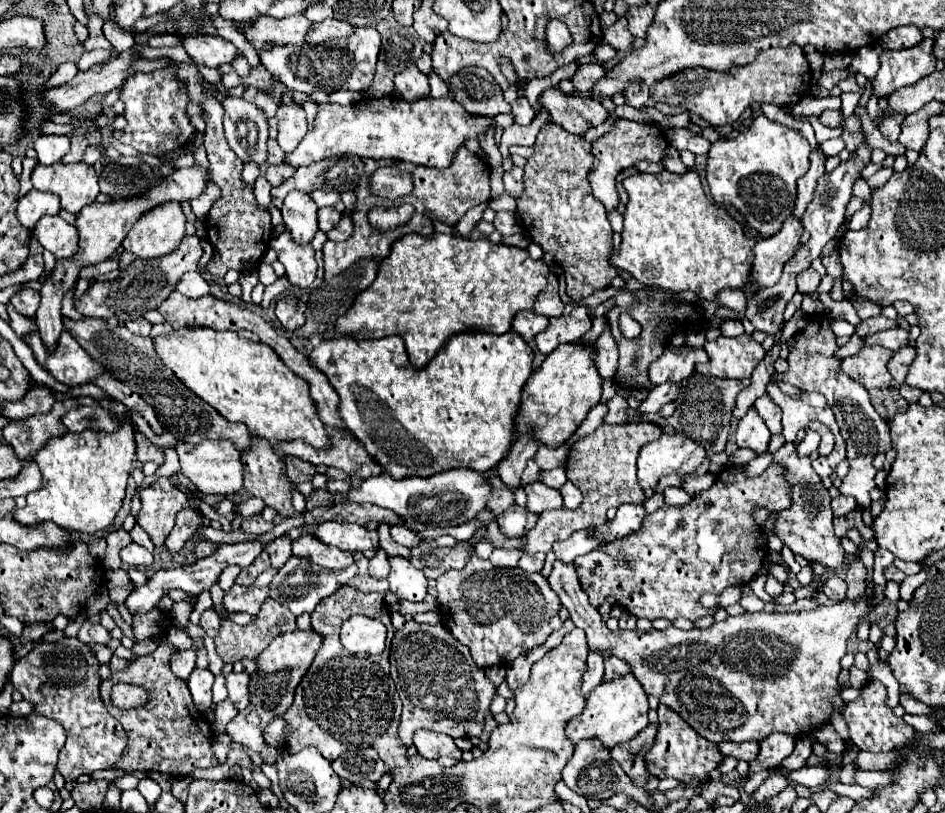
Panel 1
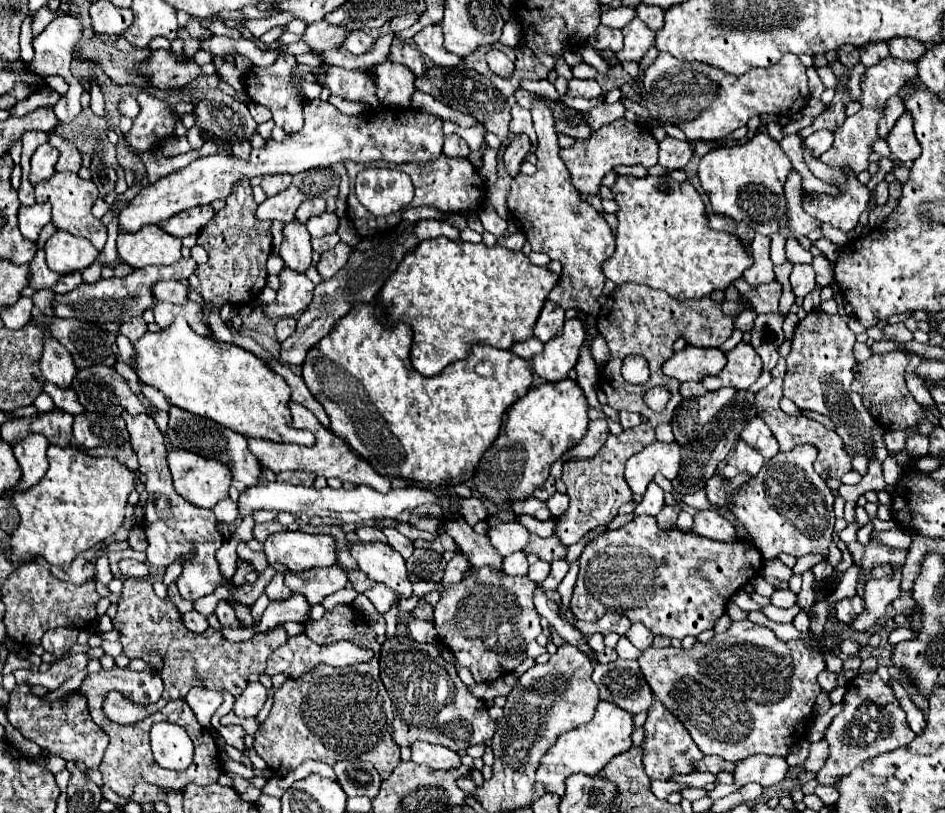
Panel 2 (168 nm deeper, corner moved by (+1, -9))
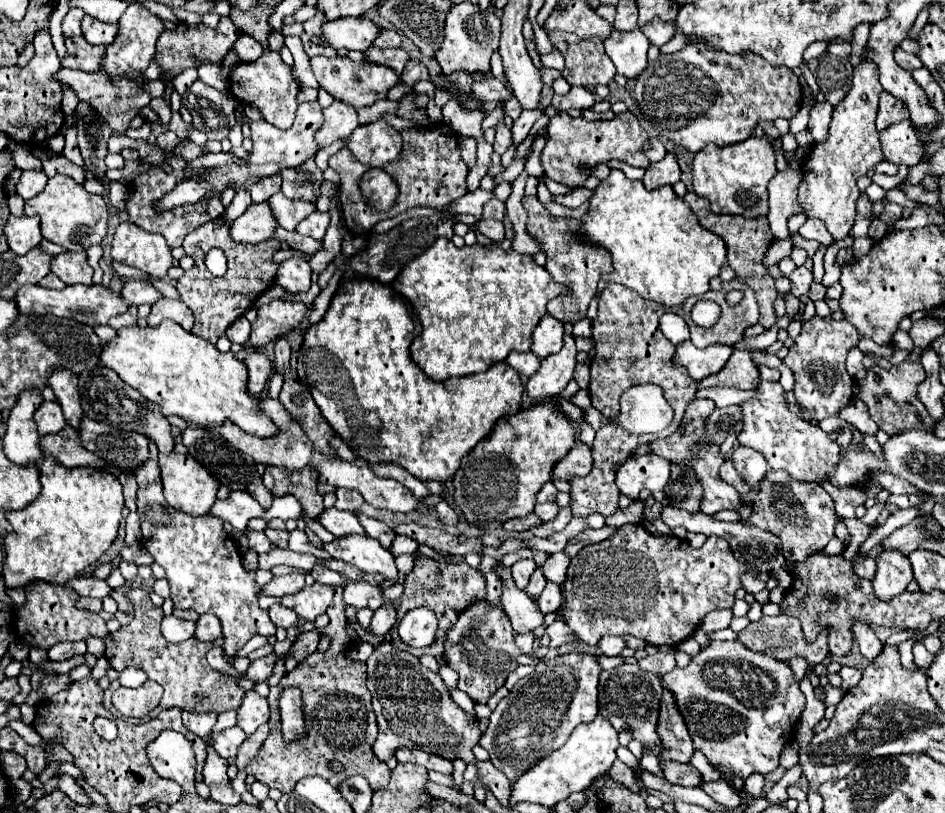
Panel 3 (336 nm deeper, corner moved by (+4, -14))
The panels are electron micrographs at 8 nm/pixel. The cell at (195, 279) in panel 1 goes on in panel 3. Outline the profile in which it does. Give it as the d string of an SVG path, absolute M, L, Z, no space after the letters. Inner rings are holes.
M126 280L122 284L120 294L126 304L134 304L134 306L154 304L158 298L162 298L162 294L146 280Z

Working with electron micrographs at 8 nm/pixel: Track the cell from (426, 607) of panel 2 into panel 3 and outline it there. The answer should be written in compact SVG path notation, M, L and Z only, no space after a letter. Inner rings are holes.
M416 554L416 560L414 560L414 568L412 572L406 576L404 580L404 594L398 598L398 600L388 600L384 598L384 604L386 606L394 606L397 612L397 622L390 629L389 634L392 637L391 644L394 648L400 651L407 651L413 656L419 658L424 654L430 654L430 656L442 656L444 654L444 641L446 640L446 634L448 630L452 628L452 624L456 624L456 618L460 612L464 612L464 608L476 604L476 602L484 602L486 600L486 578L470 568L466 562L460 562L460 564L452 564L452 562L444 562L444 560L434 560L434 558L428 558L428 556L422 556L422 554ZM416 606L428 606L436 612L438 616L438 630L436 633L436 644L431 644L428 647L415 649L404 644L398 634L398 624L402 620L402 616L406 614L412 608Z

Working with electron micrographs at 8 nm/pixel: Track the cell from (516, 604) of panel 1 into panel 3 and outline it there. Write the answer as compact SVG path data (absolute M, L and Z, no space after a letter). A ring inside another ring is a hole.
M474 604L458 616L458 622L448 632L444 642L444 660L458 672L458 688L464 690L476 704L486 704L486 700L504 686L510 672L516 670L516 658L522 650L514 644L514 632L504 616L502 608L488 604Z

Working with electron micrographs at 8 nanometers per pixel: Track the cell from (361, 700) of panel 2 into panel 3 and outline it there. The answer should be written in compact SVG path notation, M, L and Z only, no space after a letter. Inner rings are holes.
M336 586L334 602L326 610L330 624L328 628L320 630L322 634L328 634L332 638L330 648L324 654L322 652L310 654L292 672L286 672L276 688L270 688L270 696L268 696L268 704L272 710L270 736L264 742L264 748L260 748L260 756L256 756L256 760L252 760L252 764L246 768L246 774L254 776L254 780L266 784L268 788L278 788L280 792L292 792L296 782L306 776L328 778L334 788L340 788L340 784L346 778L360 774L370 782L372 790L384 788L390 780L388 766L372 756L372 740L376 740L376 732L378 732L376 716L372 712L372 698L366 688L364 664L346 658L346 648L350 644L350 638L346 634L346 616L340 614L340 602L344 602L342 590L340 586ZM286 686L298 686L304 696L308 740L300 740L300 744L284 744L280 736L280 714L276 708L276 696L280 696L280 688ZM328 760L342 762L344 772L332 774L328 768Z

